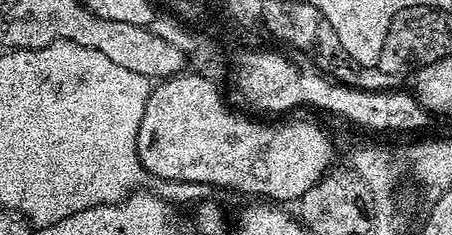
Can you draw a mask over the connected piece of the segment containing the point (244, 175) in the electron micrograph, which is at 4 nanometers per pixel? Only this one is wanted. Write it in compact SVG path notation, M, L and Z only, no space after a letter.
M180 74L178 76L168 76L160 79L154 85L149 94L149 102L145 106L145 118L141 118L141 130L137 130L137 154L143 163L143 169L149 175L158 180L177 180L180 184L194 184L202 186L202 184L212 184L215 188L232 188L235 192L244 192L245 195L251 196L247 198L266 198L271 202L283 202L279 200L291 200L297 202L305 194L305 190L309 190L309 186L313 186L332 171L335 160L335 144L331 141L331 136L319 124L314 124L311 120L287 120L291 118L279 118L276 124L266 124L263 120L250 120L247 116L242 116L239 112L234 112L229 105L223 101L223 96L219 93L220 85L209 78L205 78L198 74Z

